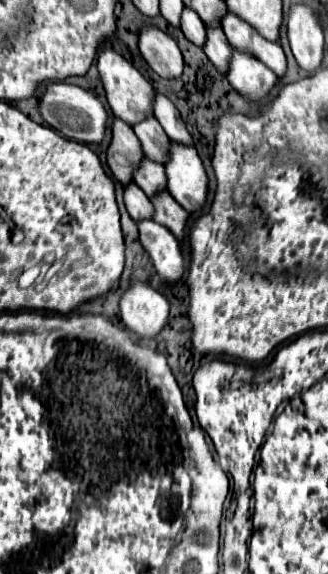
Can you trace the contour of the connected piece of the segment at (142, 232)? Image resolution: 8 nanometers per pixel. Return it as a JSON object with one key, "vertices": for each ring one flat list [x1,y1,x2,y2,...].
{"vertices":[[153,219,137,221,137,229,141,245,149,253,157,273,165,281,177,283,183,273,183,257,177,237,167,227,155,223]]}

